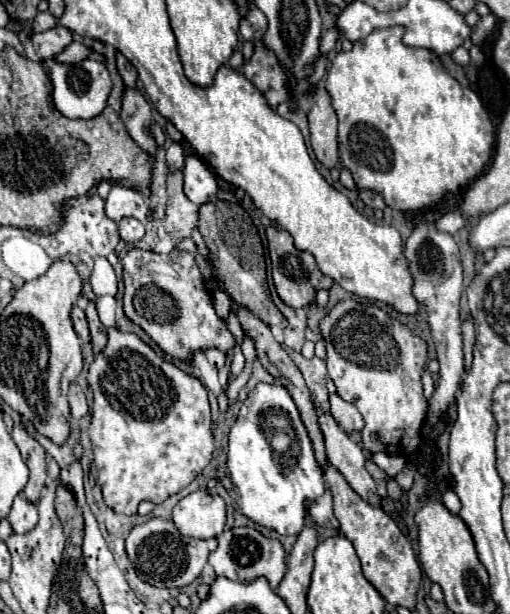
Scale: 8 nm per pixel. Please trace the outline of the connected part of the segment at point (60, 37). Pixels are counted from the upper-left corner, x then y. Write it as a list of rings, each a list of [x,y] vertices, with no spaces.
[[[54,26],[54,28],[46,30],[46,32],[30,36],[30,42],[32,42],[32,46],[36,48],[36,54],[42,60],[58,56],[72,40],[74,40],[72,30],[68,30],[66,26]]]

